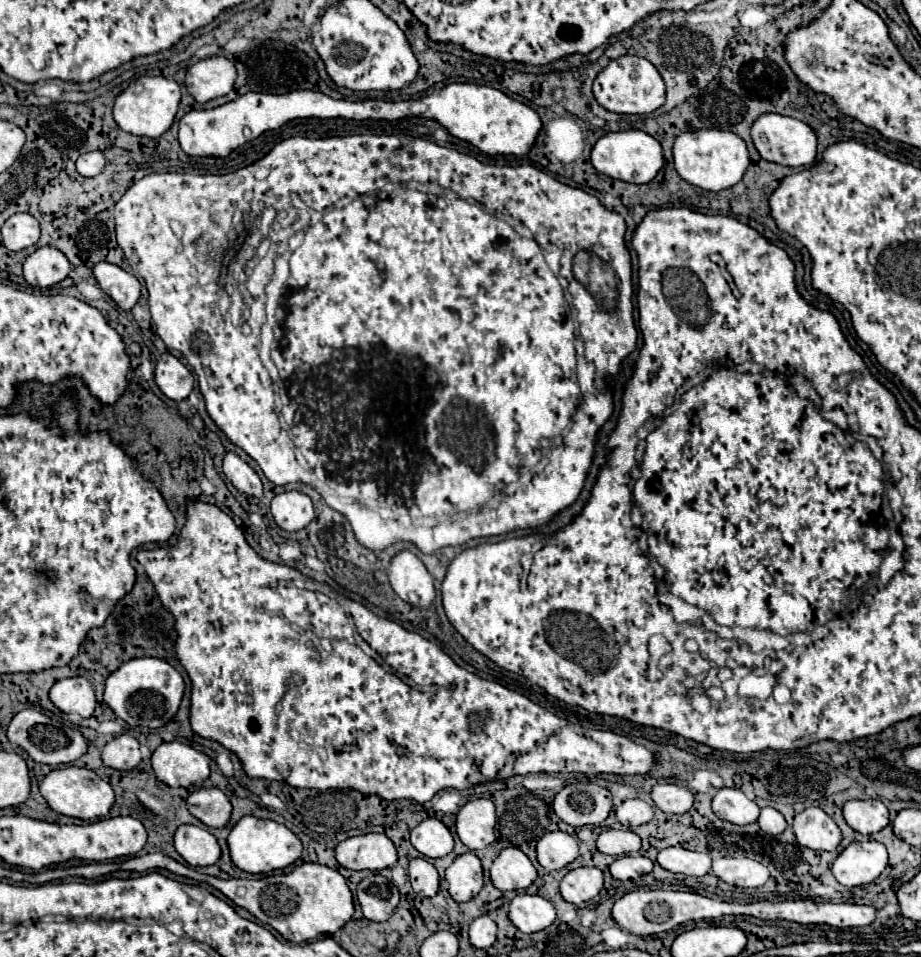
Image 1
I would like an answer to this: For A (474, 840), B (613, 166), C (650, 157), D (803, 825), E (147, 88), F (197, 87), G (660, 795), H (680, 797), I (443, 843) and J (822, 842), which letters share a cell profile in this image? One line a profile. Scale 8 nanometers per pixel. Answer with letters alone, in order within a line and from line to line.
A
B C
D J
E
F
G H
I

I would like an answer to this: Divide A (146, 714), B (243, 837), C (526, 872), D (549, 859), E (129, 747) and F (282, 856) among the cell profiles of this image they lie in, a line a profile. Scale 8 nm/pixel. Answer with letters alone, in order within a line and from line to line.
A
B F
C
D
E

